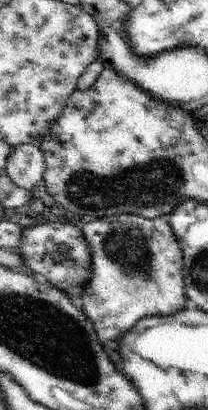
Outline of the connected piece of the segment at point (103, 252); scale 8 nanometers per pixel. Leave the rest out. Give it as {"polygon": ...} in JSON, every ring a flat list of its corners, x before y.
{"polygon":[[121,214,120,216,109,216,98,220,91,221,86,224,83,229,83,237,89,248,91,258,92,276,88,284,84,287,84,292,81,294,82,311,91,320,94,330,97,332,99,341,112,351,119,351,119,342,121,338,132,328,138,324,139,320,151,316,168,316,175,315,175,312,183,311,186,308,187,298,186,289,183,279,183,252,178,244,177,238,174,236,173,230,170,228,166,216,150,220,135,214]]}

